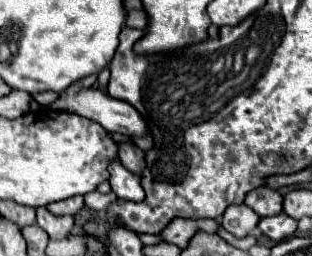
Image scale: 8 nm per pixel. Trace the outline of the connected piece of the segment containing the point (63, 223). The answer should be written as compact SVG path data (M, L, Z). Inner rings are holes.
M40 207L36 209L36 223L50 235L50 239L64 239L74 227L74 217L56 217L48 213L46 207Z

